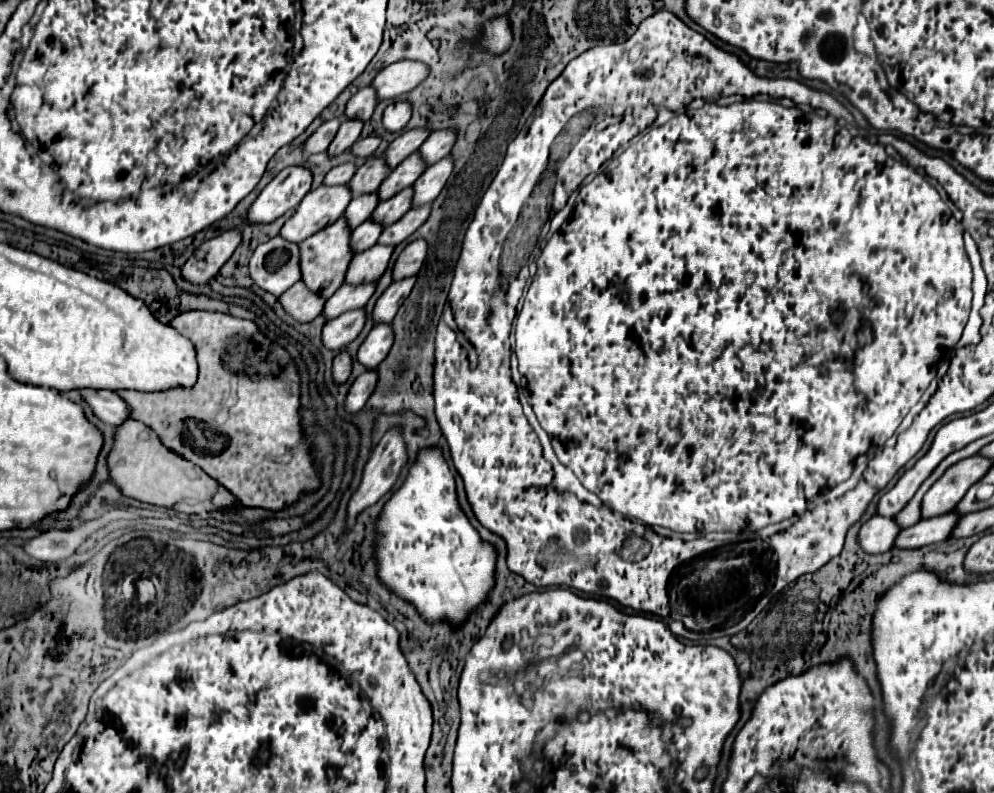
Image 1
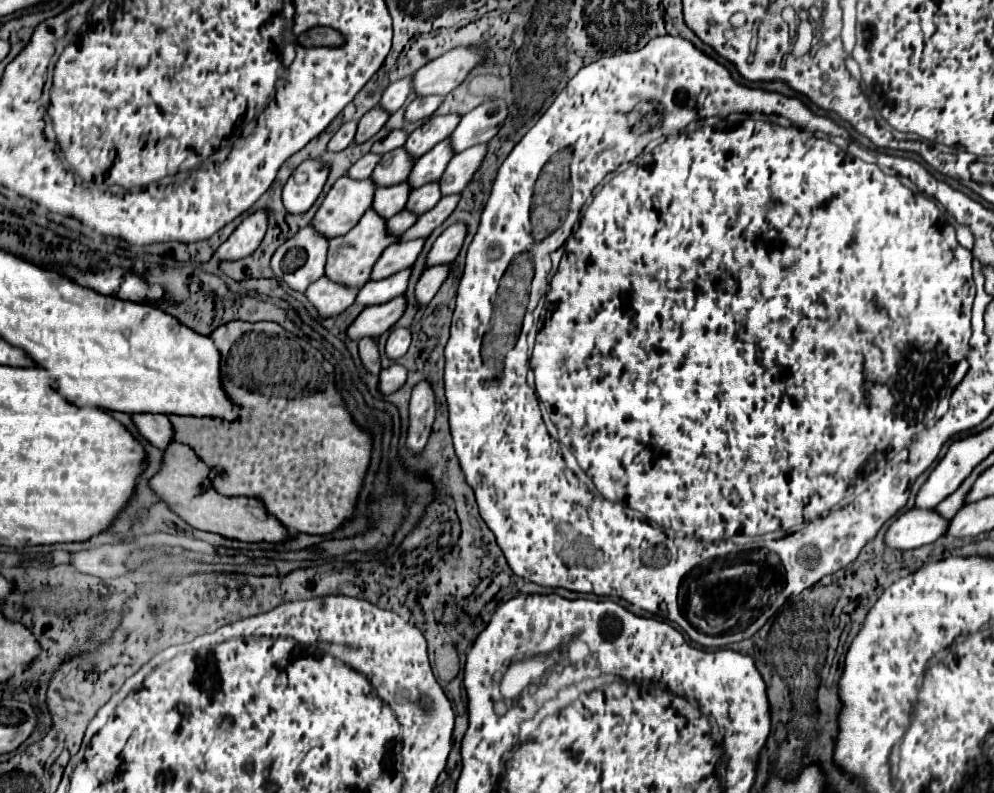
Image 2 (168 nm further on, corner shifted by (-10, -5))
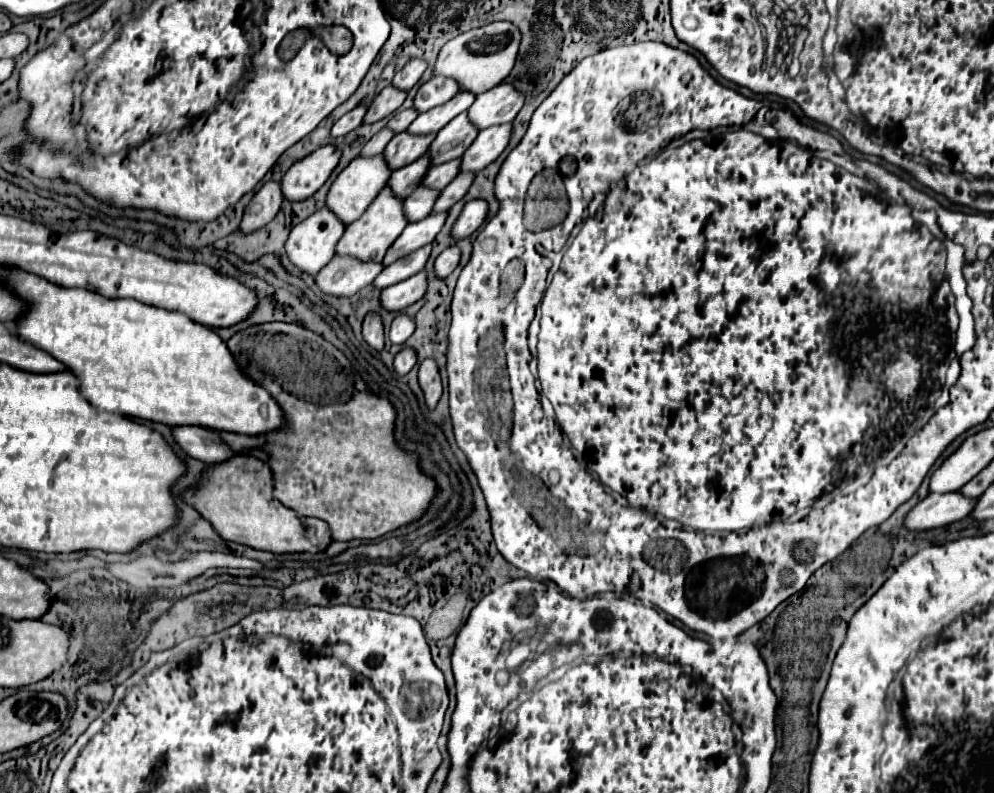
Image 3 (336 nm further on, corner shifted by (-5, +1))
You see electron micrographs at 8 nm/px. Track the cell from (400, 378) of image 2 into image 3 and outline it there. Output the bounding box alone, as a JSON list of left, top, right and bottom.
[393,349,417,375]

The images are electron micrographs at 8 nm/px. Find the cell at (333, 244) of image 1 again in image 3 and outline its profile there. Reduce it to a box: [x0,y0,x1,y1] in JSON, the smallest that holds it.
[335,189,407,263]

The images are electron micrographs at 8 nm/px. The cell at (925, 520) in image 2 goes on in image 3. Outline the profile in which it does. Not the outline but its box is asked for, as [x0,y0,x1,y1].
[903,493,975,531]

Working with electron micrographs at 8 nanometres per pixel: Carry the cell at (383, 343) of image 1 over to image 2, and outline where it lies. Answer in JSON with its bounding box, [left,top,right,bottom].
[386,327,410,359]

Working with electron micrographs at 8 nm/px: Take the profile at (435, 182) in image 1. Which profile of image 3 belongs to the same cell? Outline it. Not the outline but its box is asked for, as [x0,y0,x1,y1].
[459,125,511,173]

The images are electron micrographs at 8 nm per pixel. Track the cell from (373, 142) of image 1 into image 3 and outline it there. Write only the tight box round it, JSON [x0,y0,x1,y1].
[387,107,419,133]

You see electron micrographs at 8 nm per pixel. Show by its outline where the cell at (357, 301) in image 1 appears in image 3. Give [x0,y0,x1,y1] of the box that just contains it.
[373,245,431,289]

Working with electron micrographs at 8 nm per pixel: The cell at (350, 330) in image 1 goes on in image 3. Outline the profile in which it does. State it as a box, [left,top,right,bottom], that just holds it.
[381,273,427,313]

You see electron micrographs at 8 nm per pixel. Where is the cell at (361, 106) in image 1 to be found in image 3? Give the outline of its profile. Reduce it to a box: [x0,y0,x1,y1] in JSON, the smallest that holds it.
[391,59,427,91]

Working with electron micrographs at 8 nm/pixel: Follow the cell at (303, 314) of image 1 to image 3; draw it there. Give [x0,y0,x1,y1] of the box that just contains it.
[315,257,383,297]

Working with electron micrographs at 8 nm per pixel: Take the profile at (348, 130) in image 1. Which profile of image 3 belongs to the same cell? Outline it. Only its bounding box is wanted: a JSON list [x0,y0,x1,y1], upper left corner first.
[363,85,407,123]

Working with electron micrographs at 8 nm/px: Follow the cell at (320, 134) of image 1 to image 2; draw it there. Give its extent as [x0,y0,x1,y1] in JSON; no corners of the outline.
[328,121,358,151]

